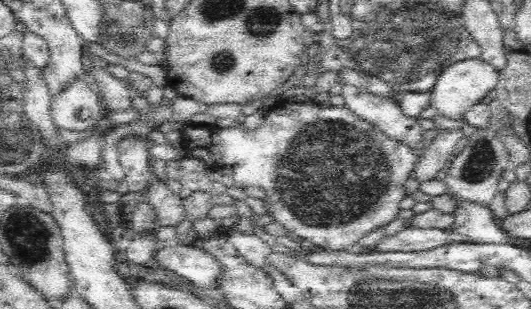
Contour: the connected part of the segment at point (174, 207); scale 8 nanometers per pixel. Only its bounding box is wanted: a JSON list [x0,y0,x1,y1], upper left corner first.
[144,177,186,227]

